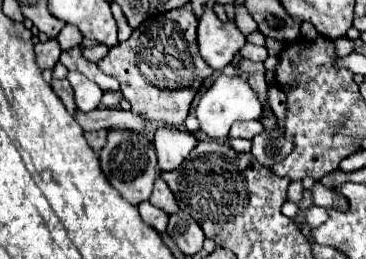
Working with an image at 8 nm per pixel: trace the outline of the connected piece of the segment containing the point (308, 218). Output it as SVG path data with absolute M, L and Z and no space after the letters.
M312 206L303 212L304 222L312 228L320 226L328 219L327 210L323 207Z

